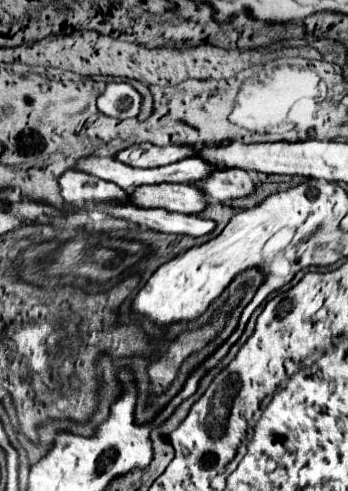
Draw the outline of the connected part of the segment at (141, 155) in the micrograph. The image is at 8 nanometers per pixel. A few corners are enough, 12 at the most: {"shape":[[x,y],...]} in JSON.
{"shape":[[131,146],[117,154],[123,164],[157,168],[197,156],[187,146]]}

